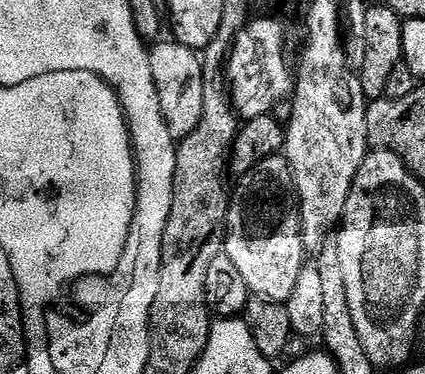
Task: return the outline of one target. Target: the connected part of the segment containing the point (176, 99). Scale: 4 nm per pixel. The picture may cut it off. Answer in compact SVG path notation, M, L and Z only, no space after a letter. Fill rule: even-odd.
M159 40L150 47L149 68L153 68L153 84L157 88L157 100L161 104L161 116L172 138L181 140L197 128L204 100L203 59L185 44Z

